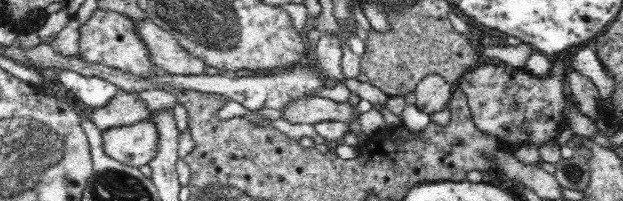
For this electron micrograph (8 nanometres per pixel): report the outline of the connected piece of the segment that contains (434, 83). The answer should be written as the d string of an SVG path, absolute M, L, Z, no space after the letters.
M429 74L427 77L422 78L422 81L416 85L416 107L422 110L429 116L435 112L440 112L447 109L448 103L454 93L453 85L446 82L439 74Z

